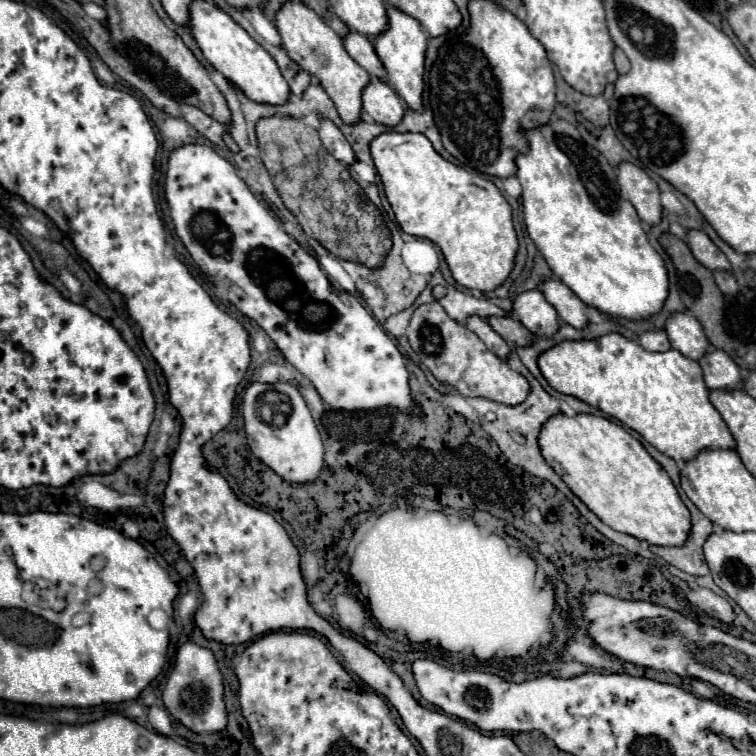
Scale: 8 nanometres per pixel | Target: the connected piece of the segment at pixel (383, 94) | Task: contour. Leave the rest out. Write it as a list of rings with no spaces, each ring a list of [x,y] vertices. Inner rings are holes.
[[[370,78],[370,82],[364,86],[362,106],[374,122],[386,126],[396,126],[406,110],[402,98],[380,78]]]

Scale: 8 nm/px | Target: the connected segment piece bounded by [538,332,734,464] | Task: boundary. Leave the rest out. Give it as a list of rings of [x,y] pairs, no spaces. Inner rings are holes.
[[[610,332],[598,336],[596,340],[564,340],[540,354],[538,366],[554,390],[576,396],[586,404],[600,408],[604,414],[618,418],[624,426],[636,430],[656,450],[672,456],[680,464],[696,456],[702,448],[734,448],[726,422],[708,400],[708,388],[700,376],[700,366],[674,348],[666,352],[648,352],[630,338]]]

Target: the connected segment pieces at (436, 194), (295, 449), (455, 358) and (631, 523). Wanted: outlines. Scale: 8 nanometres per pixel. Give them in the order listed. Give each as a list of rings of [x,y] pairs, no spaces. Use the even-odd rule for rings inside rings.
[[[382,132],[370,142],[370,156],[384,184],[386,198],[394,210],[394,216],[402,230],[412,236],[422,236],[432,240],[444,254],[444,260],[454,276],[454,280],[464,288],[474,288],[480,292],[494,290],[500,286],[512,266],[518,250],[516,232],[512,226],[512,210],[504,200],[500,190],[476,172],[468,172],[448,160],[444,160],[430,144],[424,134],[414,132]]]
[[[250,384],[244,394],[242,414],[246,440],[252,454],[260,458],[268,468],[272,468],[280,478],[292,484],[310,484],[320,478],[324,466],[322,438],[302,394],[294,384]]]
[[[436,300],[414,310],[406,336],[422,364],[440,382],[454,386],[462,396],[484,396],[500,404],[516,406],[530,394],[530,382],[520,372],[512,370],[506,360],[492,354],[474,332],[452,320]]]
[[[554,414],[542,424],[538,446],[550,468],[604,524],[648,544],[684,544],[688,510],[664,468],[626,428],[594,414]]]

